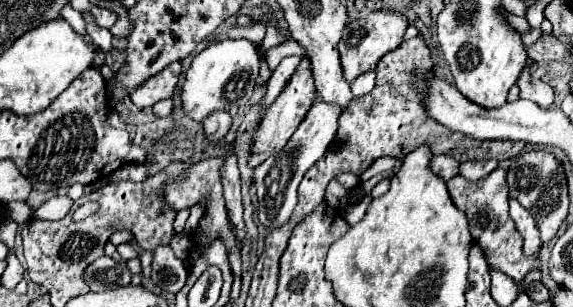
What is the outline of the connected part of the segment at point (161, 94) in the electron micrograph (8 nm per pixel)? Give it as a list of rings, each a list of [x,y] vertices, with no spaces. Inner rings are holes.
[[[173,63],[167,69],[163,69],[161,73],[157,73],[155,77],[147,79],[141,87],[137,87],[131,93],[133,105],[143,109],[143,107],[153,107],[161,99],[171,99],[175,87],[177,87],[179,75],[181,75],[181,63]]]

